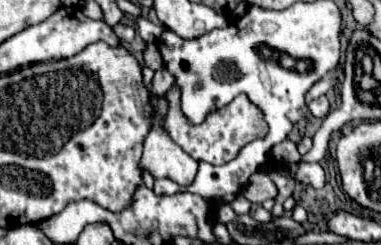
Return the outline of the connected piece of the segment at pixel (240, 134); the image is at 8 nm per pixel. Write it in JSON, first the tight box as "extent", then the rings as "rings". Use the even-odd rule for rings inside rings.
{"extent":[161,84,267,164],"rings":[[[173,84],[163,94],[163,98],[169,102],[169,108],[161,118],[161,128],[195,160],[203,160],[209,164],[225,164],[233,160],[245,144],[267,134],[267,122],[263,118],[263,112],[245,94],[239,94],[227,106],[207,114],[207,118],[201,124],[189,122],[187,116],[181,112],[181,88],[177,84]]]}

